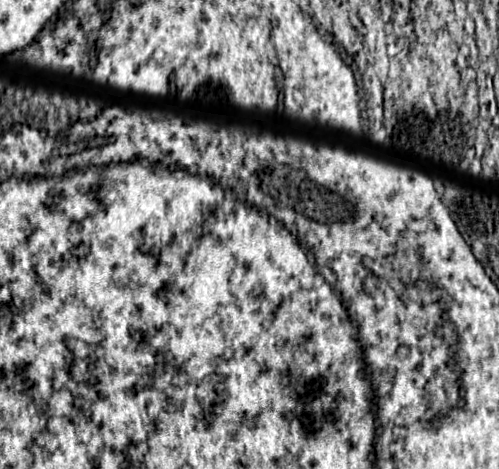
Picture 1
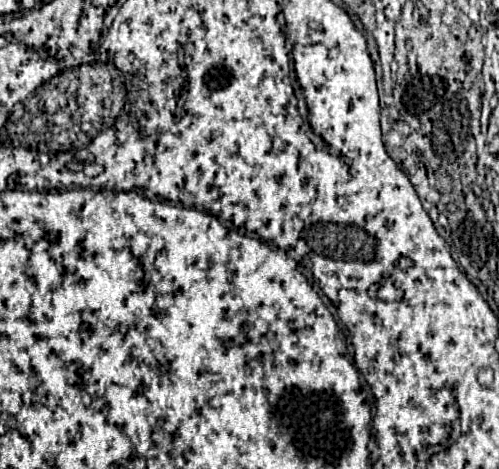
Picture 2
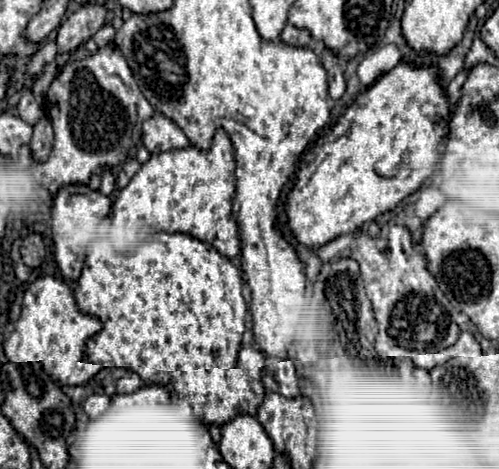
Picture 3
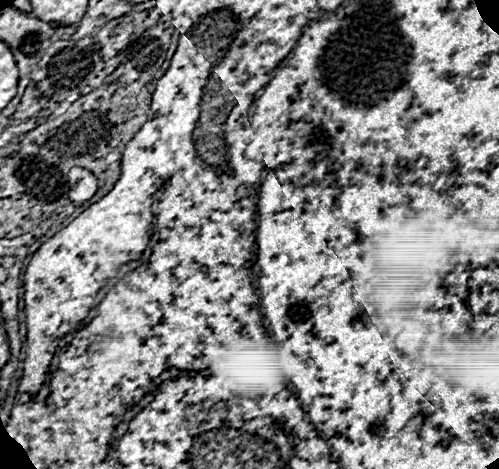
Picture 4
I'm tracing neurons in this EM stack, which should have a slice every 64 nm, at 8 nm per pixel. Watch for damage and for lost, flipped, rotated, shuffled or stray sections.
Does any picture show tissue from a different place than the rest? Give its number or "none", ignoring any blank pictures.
3

